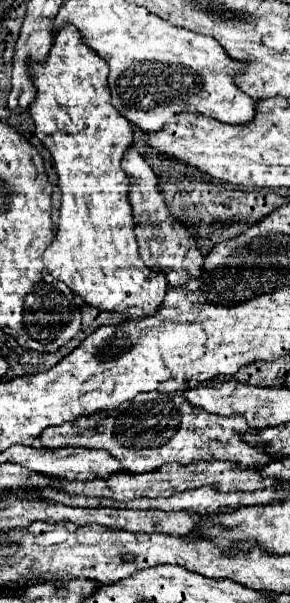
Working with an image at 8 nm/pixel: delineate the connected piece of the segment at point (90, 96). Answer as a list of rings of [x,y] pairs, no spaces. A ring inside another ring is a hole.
[[[64,25],[54,37],[48,59],[40,65],[32,65],[32,77],[36,85],[36,99],[30,105],[30,115],[36,125],[36,137],[52,153],[62,191],[58,231],[50,247],[44,251],[44,263],[56,279],[66,283],[88,305],[100,311],[116,311],[128,315],[130,319],[150,317],[162,305],[168,281],[162,273],[146,267],[138,253],[134,235],[136,223],[128,201],[130,181],[122,171],[122,157],[132,145],[134,127],[110,103],[110,89],[106,83],[108,63],[82,43],[76,27]]]

